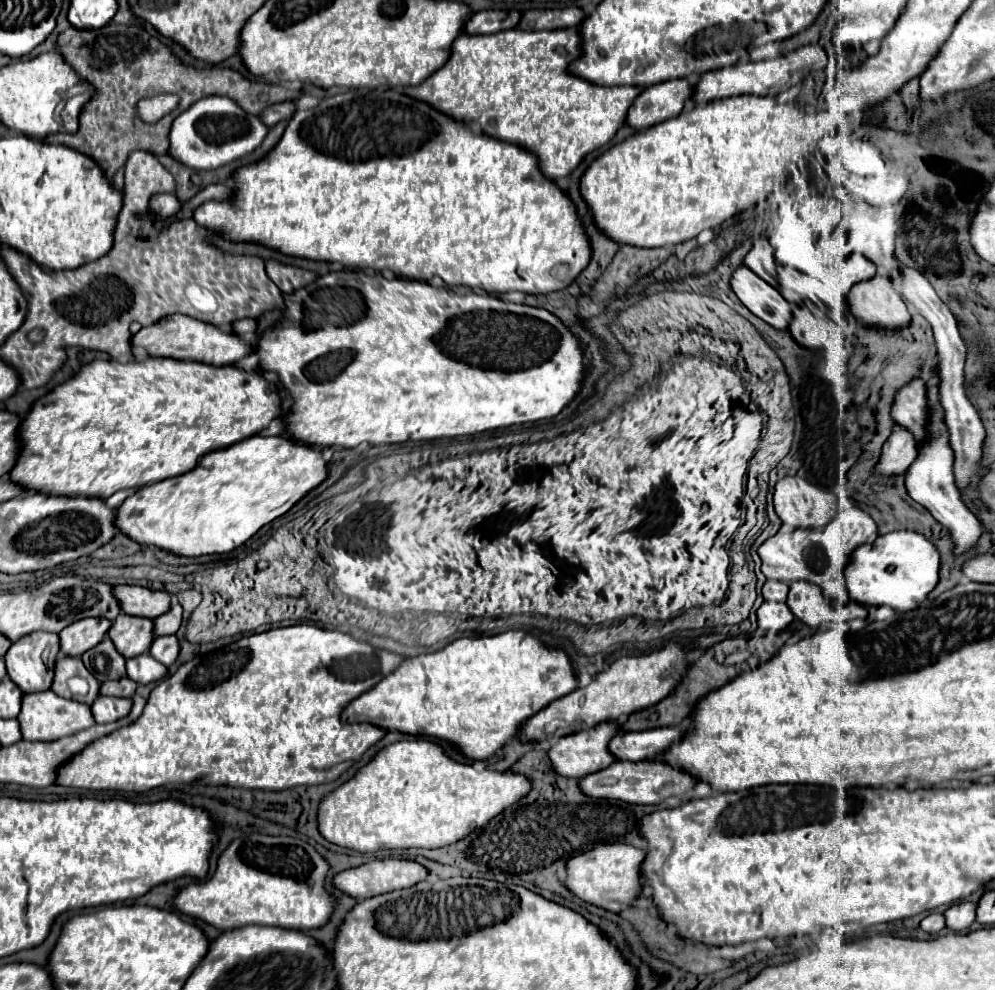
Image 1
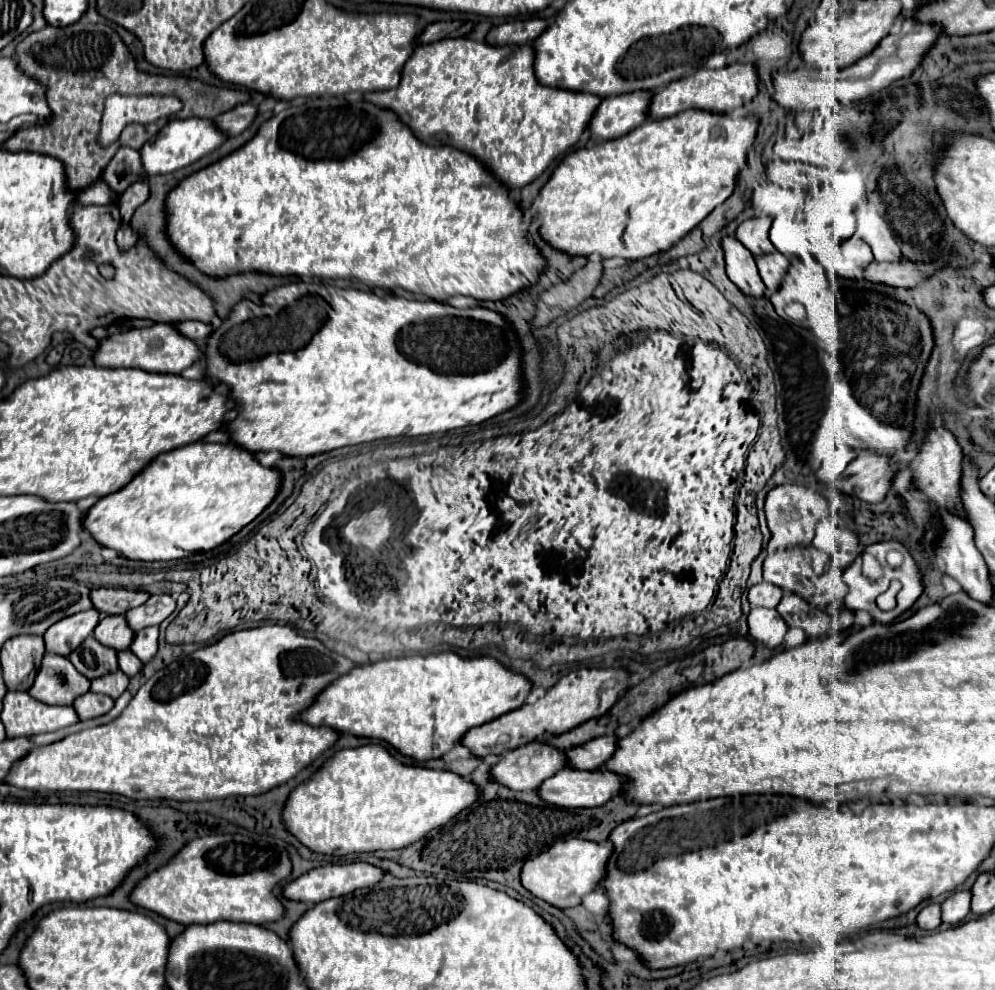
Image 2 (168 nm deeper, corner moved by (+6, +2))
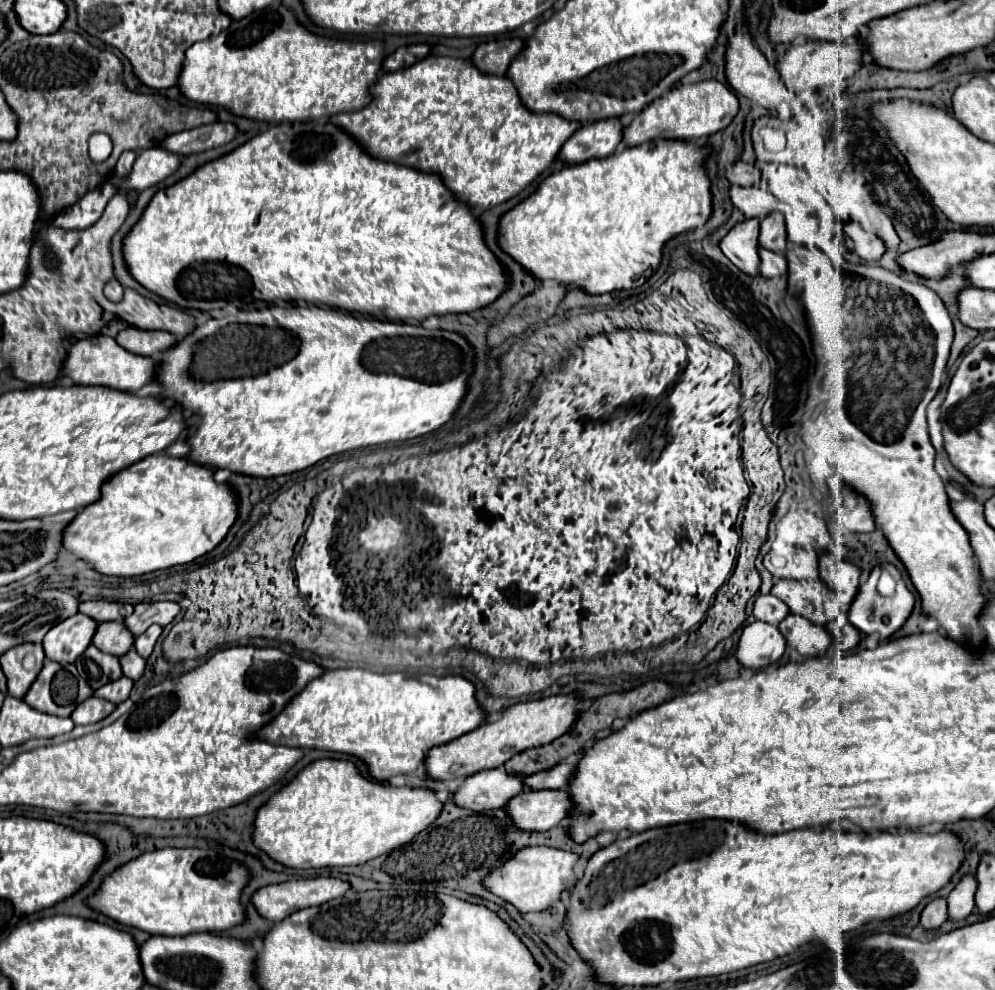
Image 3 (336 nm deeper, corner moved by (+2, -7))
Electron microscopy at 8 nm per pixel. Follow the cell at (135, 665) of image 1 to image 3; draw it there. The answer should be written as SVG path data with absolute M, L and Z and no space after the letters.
M131 649L121 657L121 669L123 669L125 677L137 681L145 671L145 659L141 655L137 655L137 651Z

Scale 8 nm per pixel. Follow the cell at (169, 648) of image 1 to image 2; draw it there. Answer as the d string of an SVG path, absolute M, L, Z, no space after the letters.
M149 626L135 634L131 650L141 658L141 662L151 662L159 650L159 626Z

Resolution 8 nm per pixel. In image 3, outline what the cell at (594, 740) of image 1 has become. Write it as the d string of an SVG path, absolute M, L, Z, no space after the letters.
M487 769L467 777L453 791L453 803L475 813L499 809L505 807L511 797L523 793L521 781L523 777L507 775L505 769Z

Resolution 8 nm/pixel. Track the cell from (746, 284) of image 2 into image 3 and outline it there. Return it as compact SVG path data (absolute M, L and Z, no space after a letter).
M743 219L721 239L721 251L729 257L733 265L741 267L741 271L749 275L759 275L757 235L759 235L759 221Z

